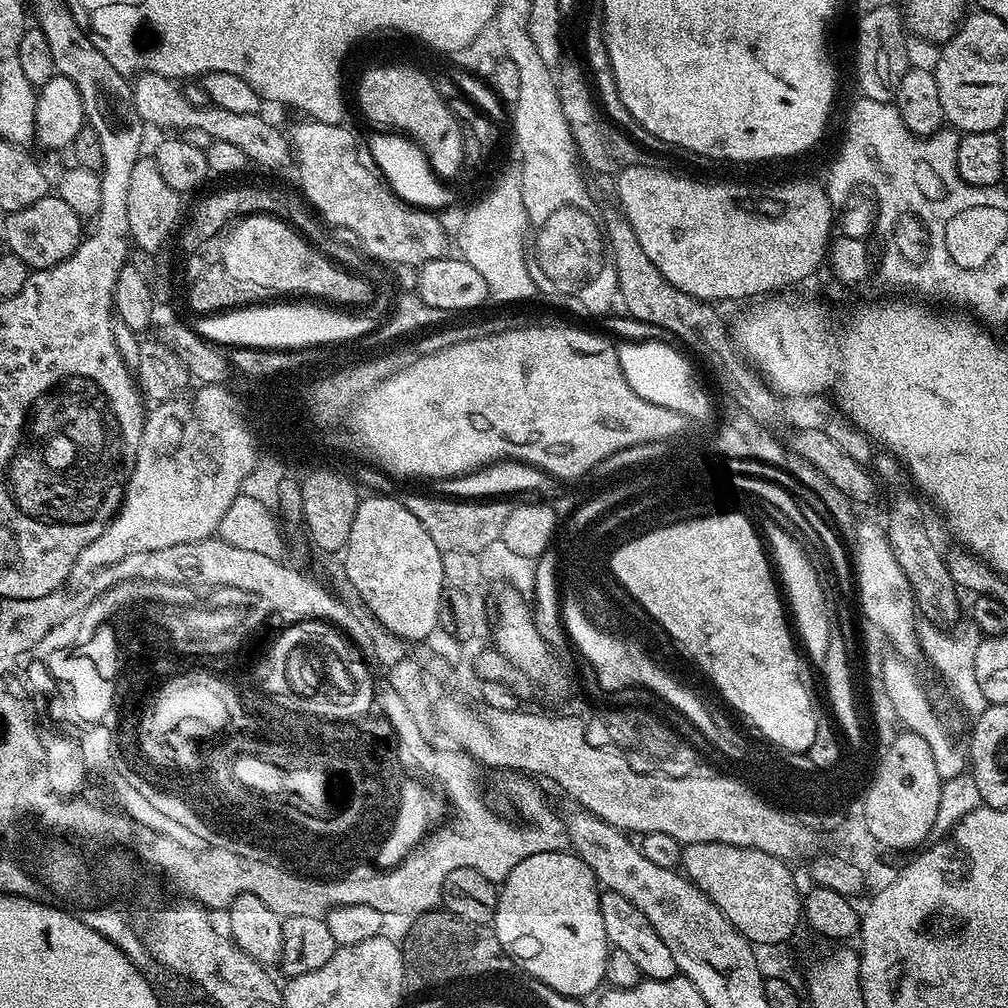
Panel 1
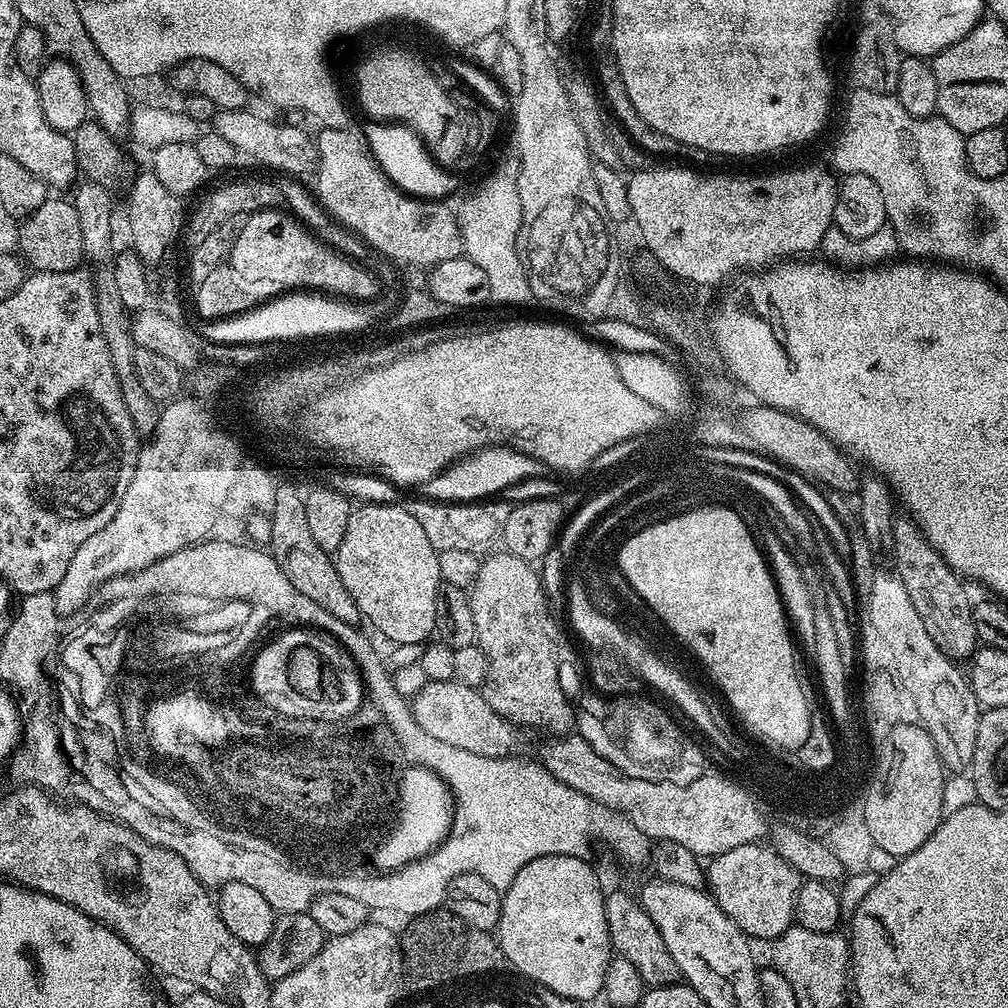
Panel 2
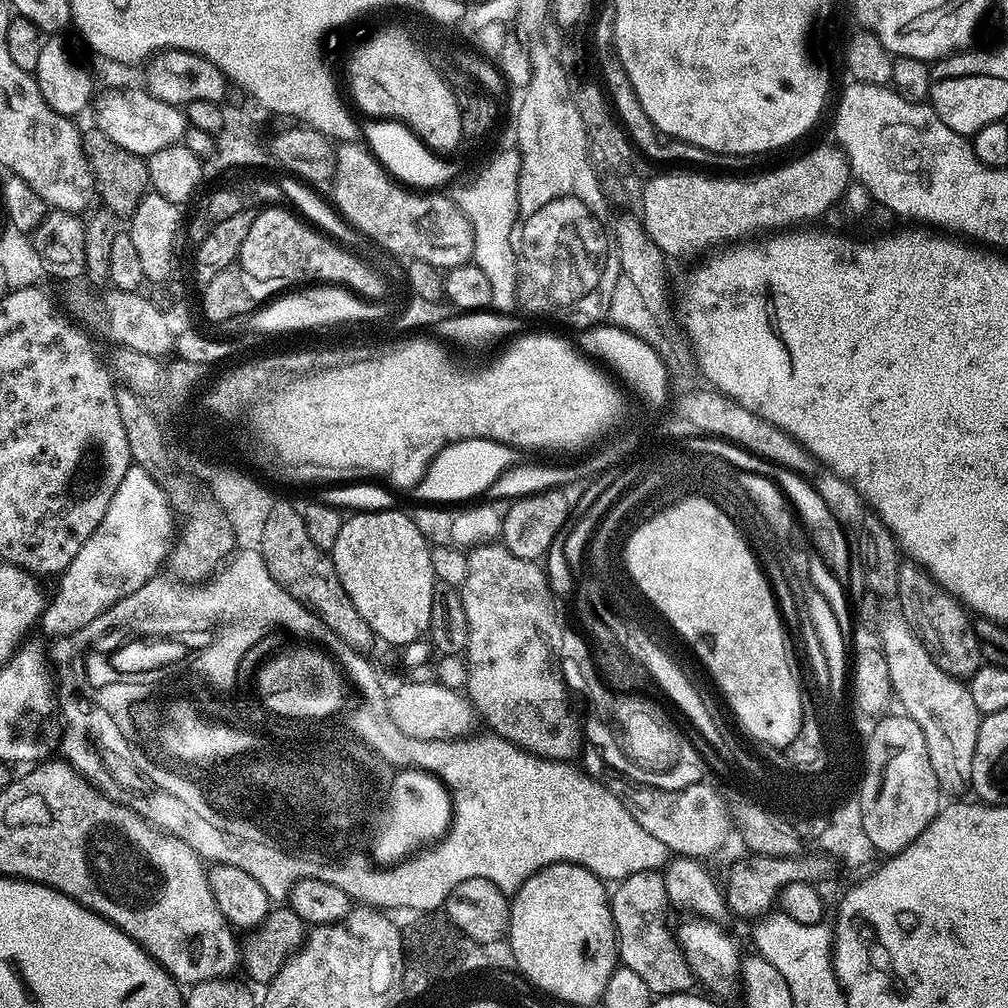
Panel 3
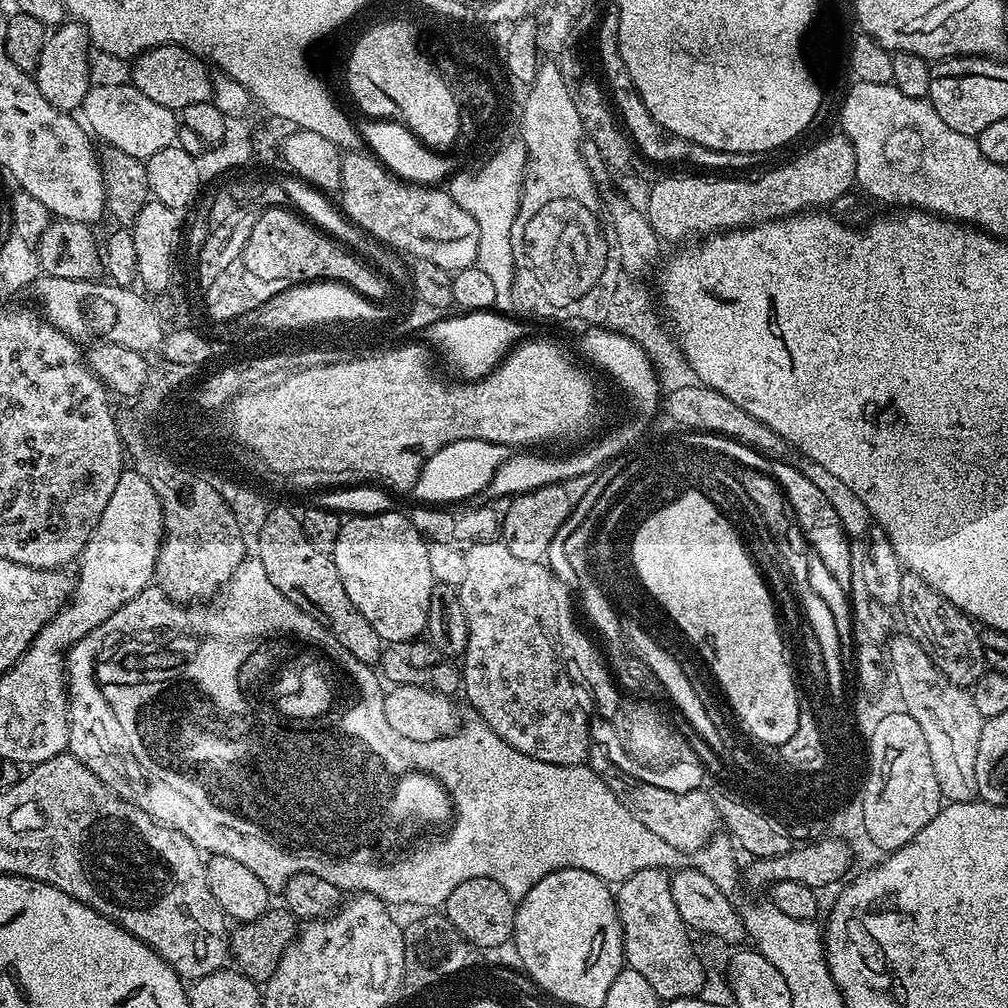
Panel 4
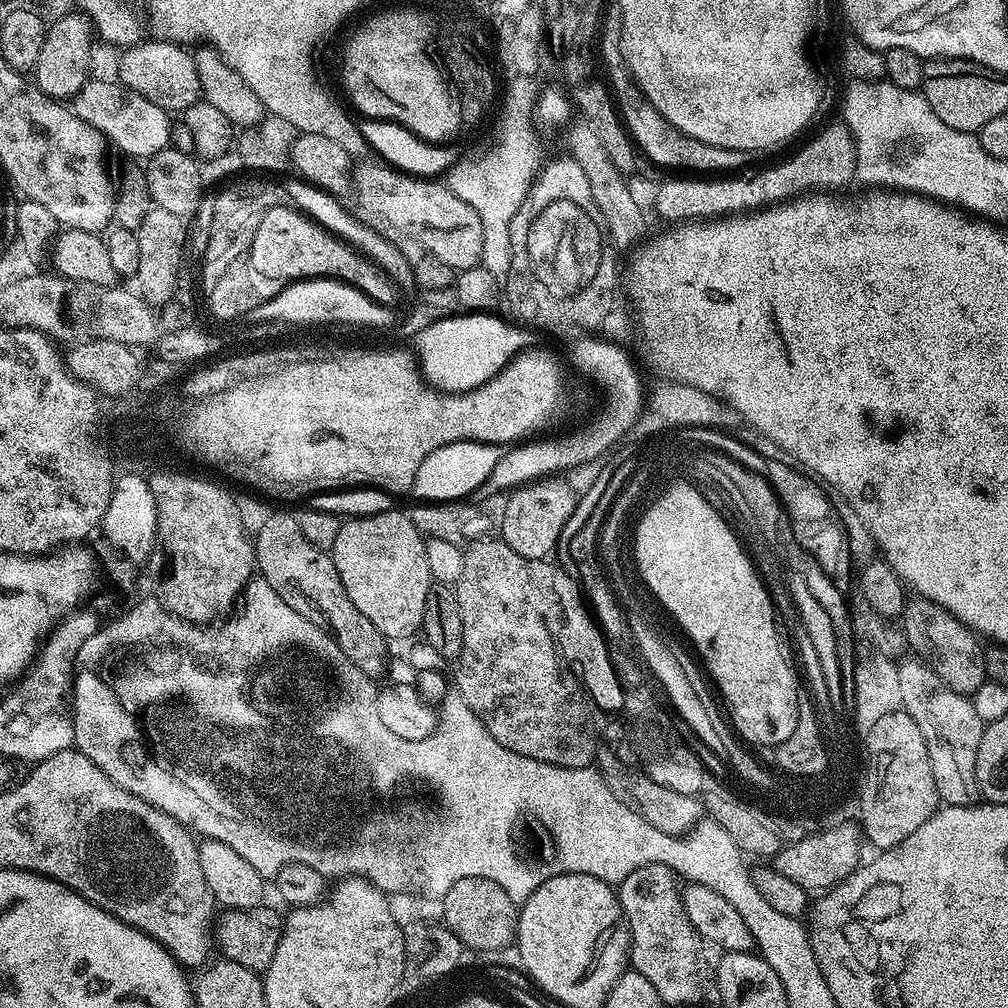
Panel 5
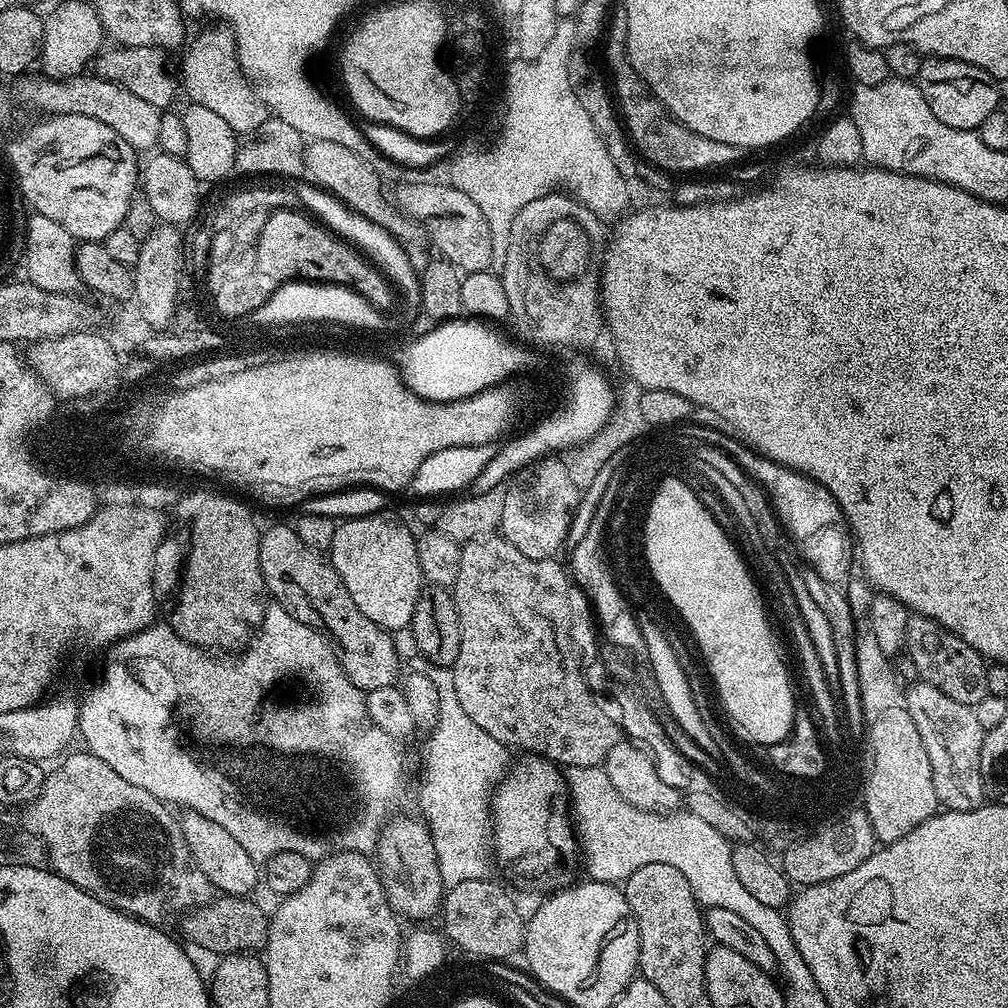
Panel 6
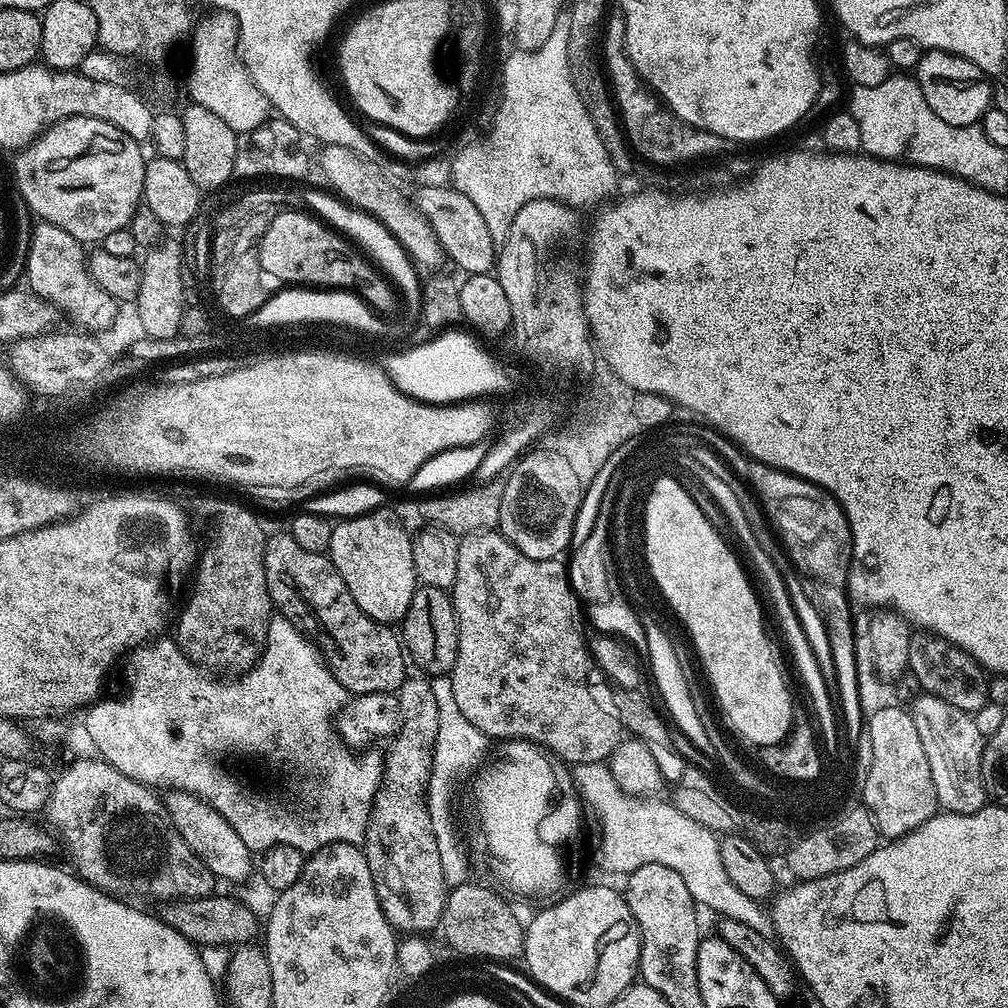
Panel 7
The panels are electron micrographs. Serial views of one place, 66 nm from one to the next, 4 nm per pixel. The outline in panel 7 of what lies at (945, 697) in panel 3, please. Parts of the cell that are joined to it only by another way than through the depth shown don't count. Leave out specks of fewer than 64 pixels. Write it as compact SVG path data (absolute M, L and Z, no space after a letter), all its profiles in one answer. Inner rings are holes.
M923 694L915 699L910 711L914 718L914 726L918 726L918 738L922 742L922 750L926 750L926 762L930 762L930 778L934 778L937 805L945 813L975 816L978 810L986 807L986 793L982 778L982 754L986 737L974 726L974 715L958 710L958 706L950 706L950 702L942 702L942 698L934 698Z

